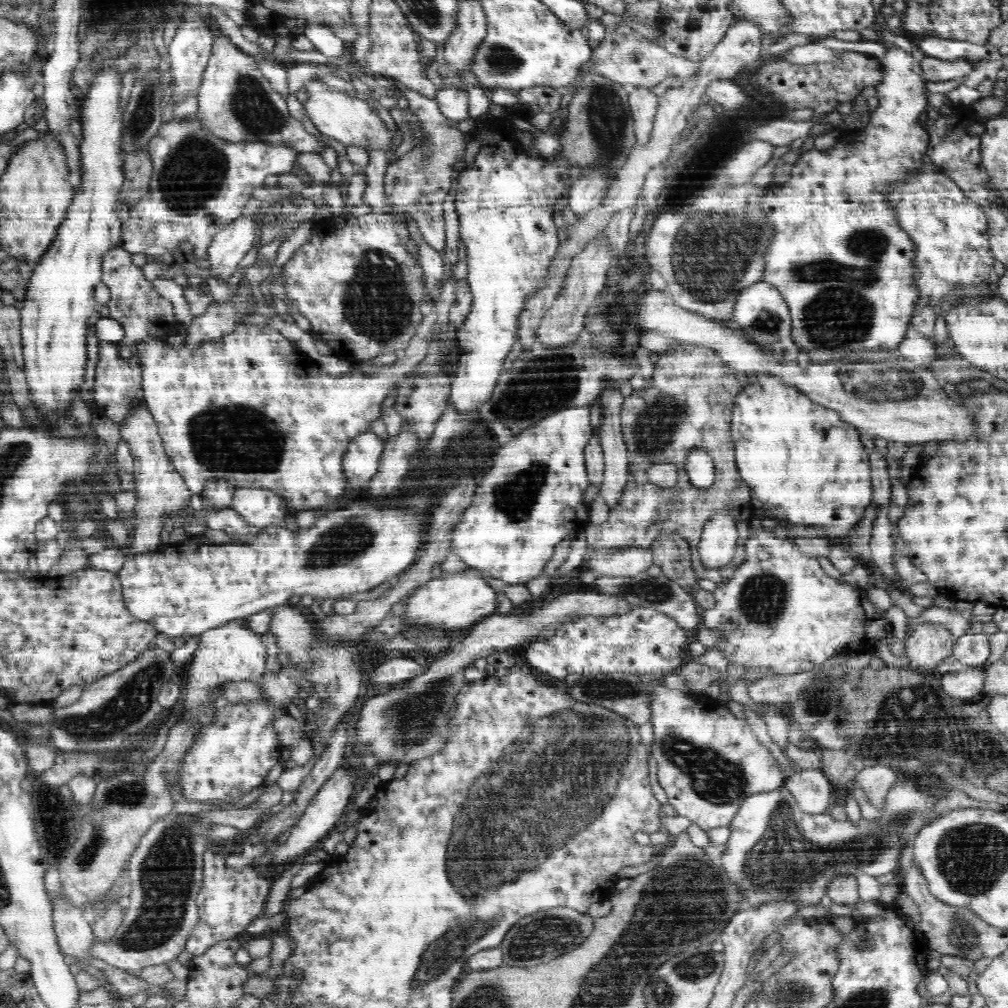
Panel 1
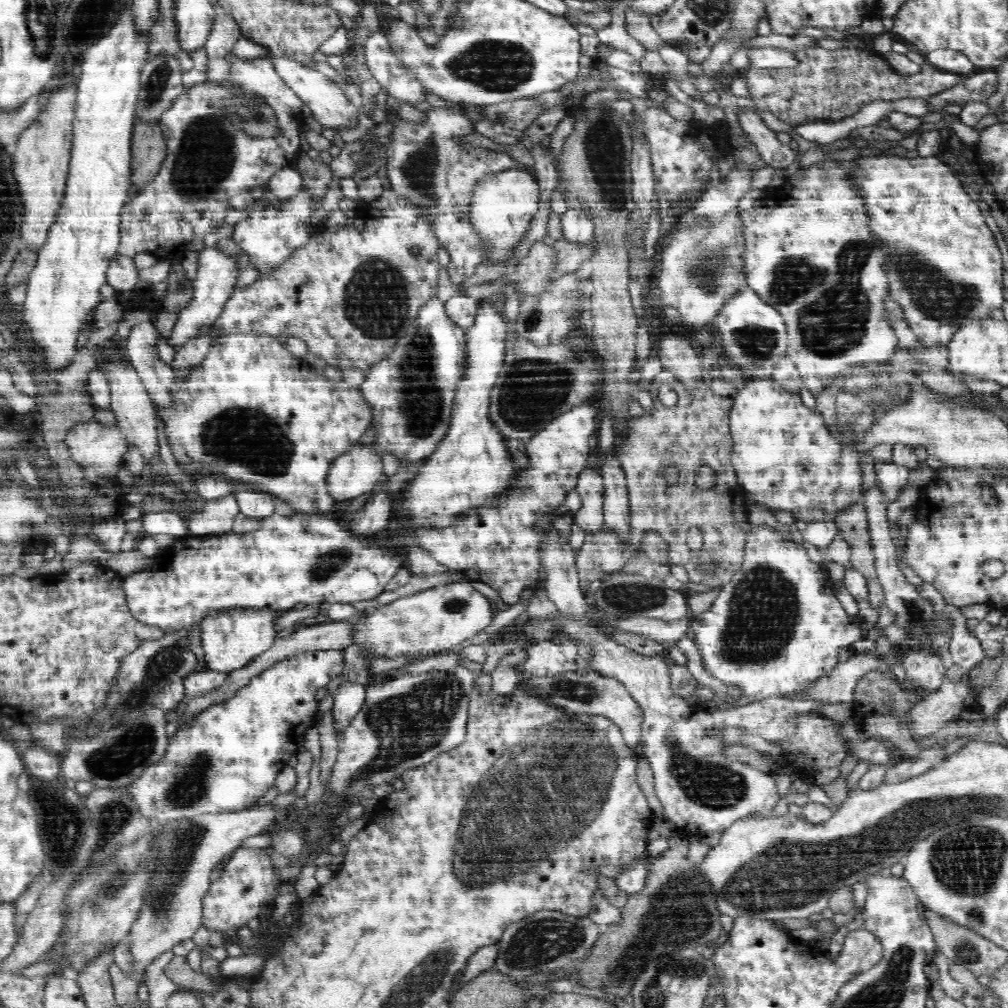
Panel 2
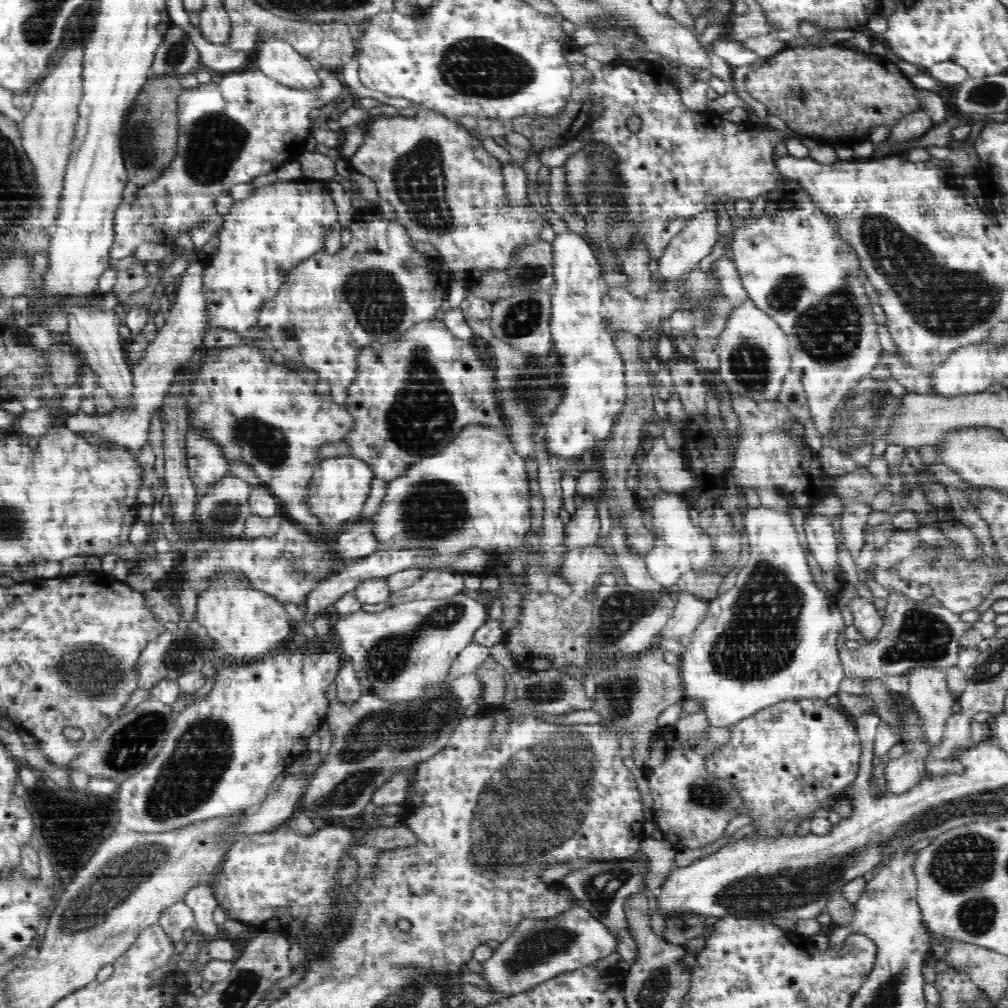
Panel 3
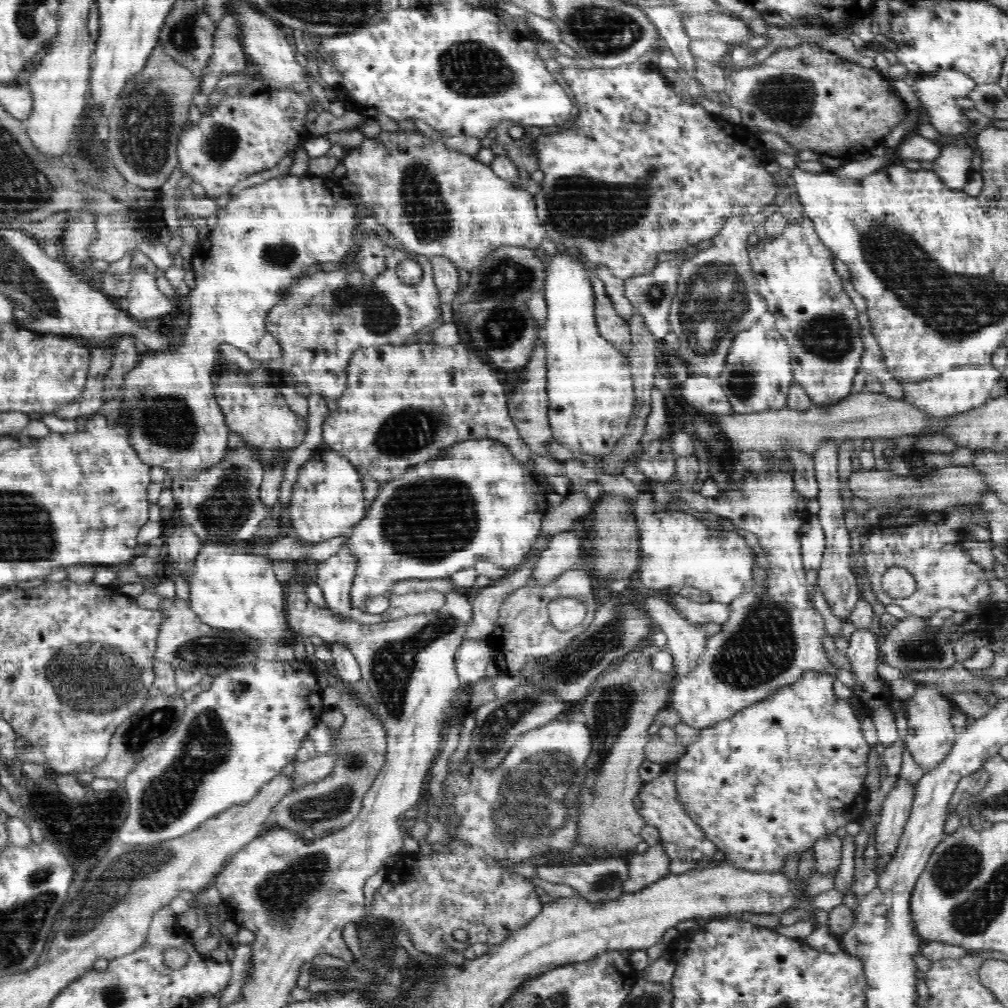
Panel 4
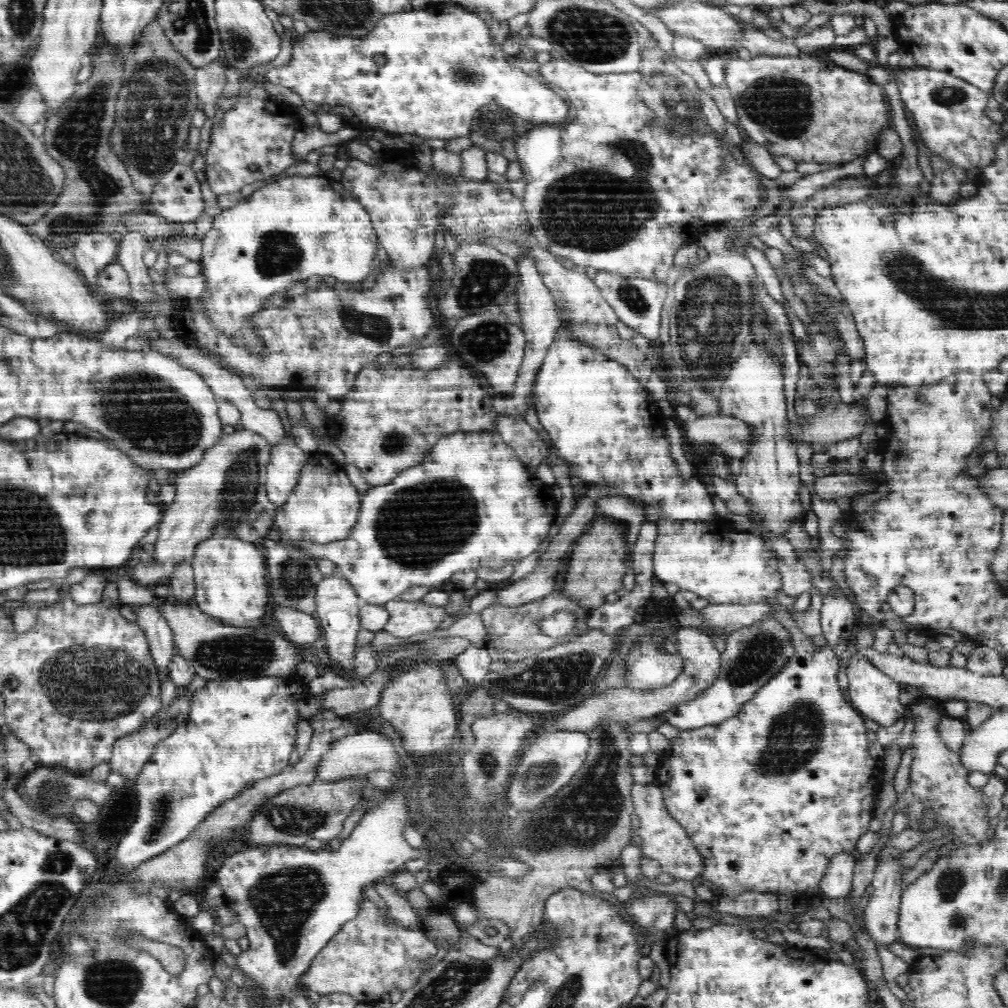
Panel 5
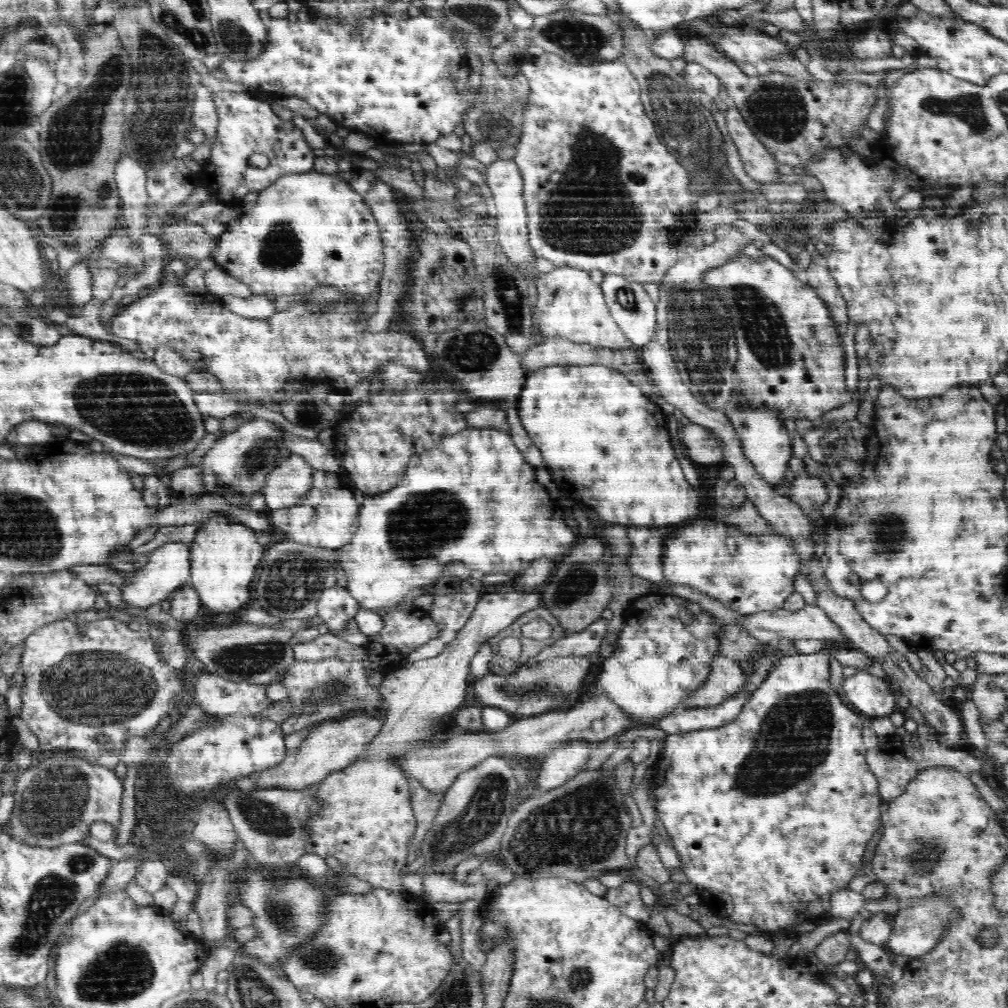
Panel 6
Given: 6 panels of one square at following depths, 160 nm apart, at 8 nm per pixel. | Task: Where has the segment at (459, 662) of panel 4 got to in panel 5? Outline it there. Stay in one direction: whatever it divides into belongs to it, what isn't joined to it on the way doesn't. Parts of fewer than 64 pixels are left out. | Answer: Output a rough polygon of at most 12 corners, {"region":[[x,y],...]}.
{"region":[[485,646],[456,655],[456,667],[473,685],[486,680],[492,662]]}

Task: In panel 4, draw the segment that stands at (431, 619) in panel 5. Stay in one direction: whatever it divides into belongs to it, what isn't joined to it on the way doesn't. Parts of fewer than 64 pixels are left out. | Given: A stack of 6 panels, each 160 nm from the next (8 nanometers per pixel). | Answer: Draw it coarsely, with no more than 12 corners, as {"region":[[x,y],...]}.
{"region":[[444,592],[387,594],[383,622],[430,614],[445,603]]}

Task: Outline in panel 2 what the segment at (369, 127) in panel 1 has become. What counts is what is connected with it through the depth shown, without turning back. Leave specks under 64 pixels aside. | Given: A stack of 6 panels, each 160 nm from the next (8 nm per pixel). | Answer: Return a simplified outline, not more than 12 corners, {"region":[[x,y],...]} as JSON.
{"region":[[274,57],[278,77],[323,128],[353,127],[361,109],[306,63]]}

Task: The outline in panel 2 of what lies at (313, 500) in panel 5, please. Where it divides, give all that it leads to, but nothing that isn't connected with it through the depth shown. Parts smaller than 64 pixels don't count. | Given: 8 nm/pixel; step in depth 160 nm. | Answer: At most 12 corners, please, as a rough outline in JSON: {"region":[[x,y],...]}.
{"region":[[371,443],[334,459],[326,481],[330,498],[350,502],[384,478]]}

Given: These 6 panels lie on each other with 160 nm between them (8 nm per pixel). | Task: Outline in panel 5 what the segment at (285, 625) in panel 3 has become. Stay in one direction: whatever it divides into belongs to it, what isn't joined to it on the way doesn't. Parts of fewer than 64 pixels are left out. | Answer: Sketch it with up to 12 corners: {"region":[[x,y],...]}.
{"region":[[214,533],[191,564],[193,602],[258,626],[269,593],[258,542]]}

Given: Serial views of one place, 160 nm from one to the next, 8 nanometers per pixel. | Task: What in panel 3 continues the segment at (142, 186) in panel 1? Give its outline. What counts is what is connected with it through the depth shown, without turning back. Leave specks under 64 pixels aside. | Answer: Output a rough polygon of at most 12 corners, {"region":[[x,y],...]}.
{"region":[[179,76],[149,78],[125,116],[129,181],[158,180],[177,156]]}

